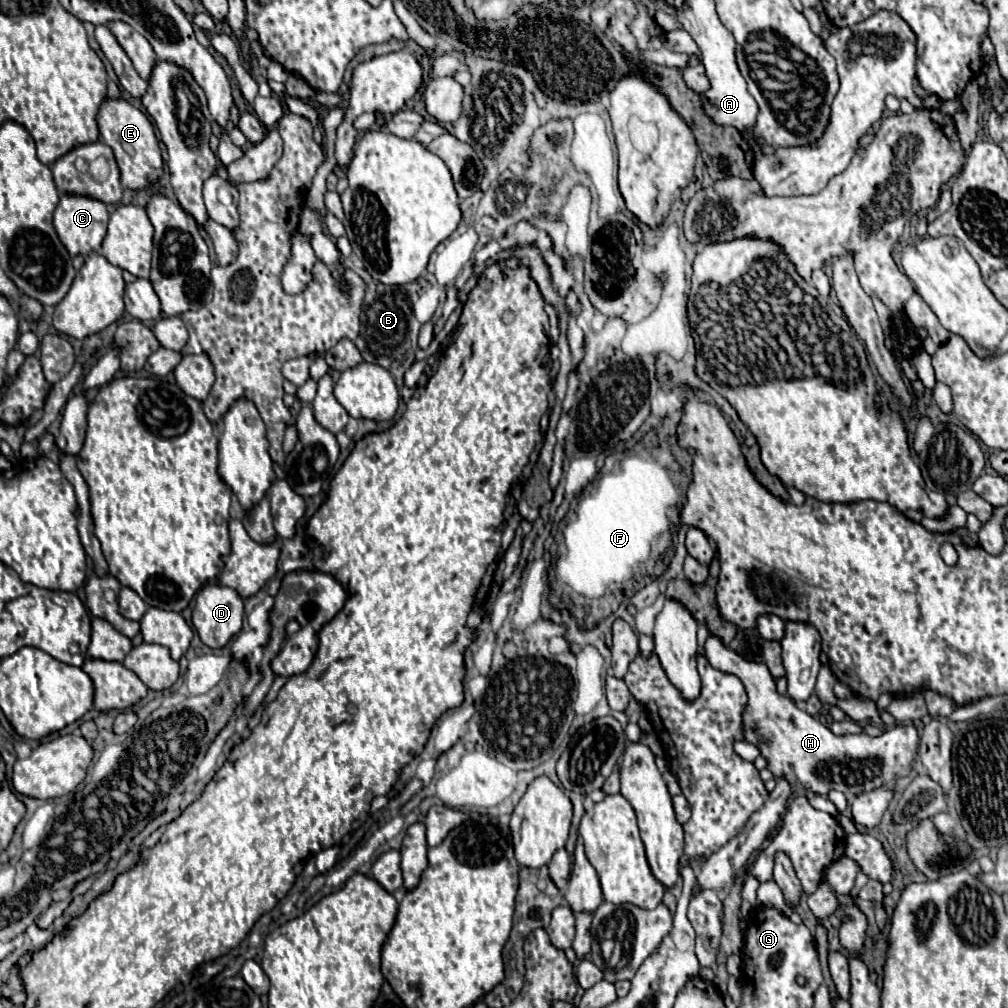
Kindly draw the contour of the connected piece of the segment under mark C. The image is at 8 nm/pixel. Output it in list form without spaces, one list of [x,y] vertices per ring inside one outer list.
[[[74,193],[60,195],[60,203],[54,211],[54,227],[56,227],[60,241],[64,243],[64,247],[68,249],[68,253],[72,257],[90,255],[92,251],[98,251],[100,243],[106,235],[106,225],[108,225],[108,209],[102,201],[98,201],[94,197],[74,195]]]

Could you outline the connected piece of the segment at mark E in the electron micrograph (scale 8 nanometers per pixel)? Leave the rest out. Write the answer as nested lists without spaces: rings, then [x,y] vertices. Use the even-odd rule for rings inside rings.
[[[106,97],[96,113],[96,123],[100,129],[100,139],[112,147],[116,163],[122,173],[122,183],[128,189],[144,189],[152,183],[156,183],[162,175],[162,155],[158,147],[158,139],[154,135],[154,127],[150,119],[136,109],[132,103],[126,99],[110,99]]]

